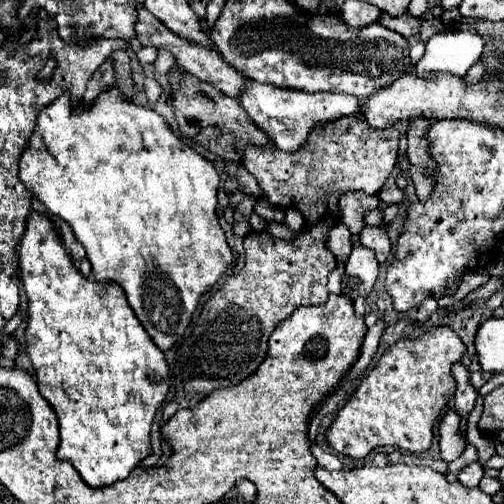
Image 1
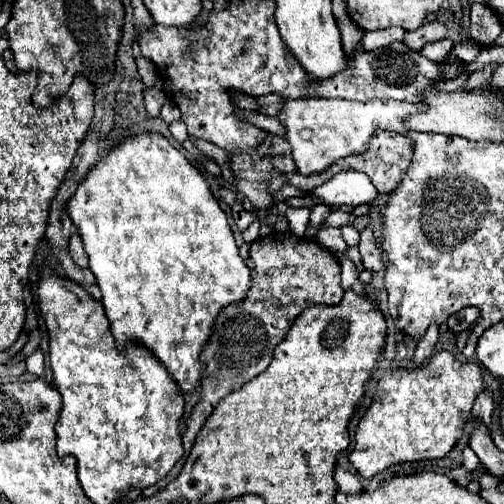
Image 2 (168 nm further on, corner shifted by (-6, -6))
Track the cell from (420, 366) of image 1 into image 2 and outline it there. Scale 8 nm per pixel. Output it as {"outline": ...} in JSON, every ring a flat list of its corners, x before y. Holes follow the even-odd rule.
{"outline":[[438,351,432,357,432,363,426,369,418,371,388,371,376,389,376,399,360,419,356,429,356,449,348,455,352,467,364,477,372,479,374,475,390,469,398,463,414,463,424,459,442,459,452,447,460,441,464,425,470,421,470,411,478,393,486,389,482,379,482,369,474,363,458,363,452,353]]}

